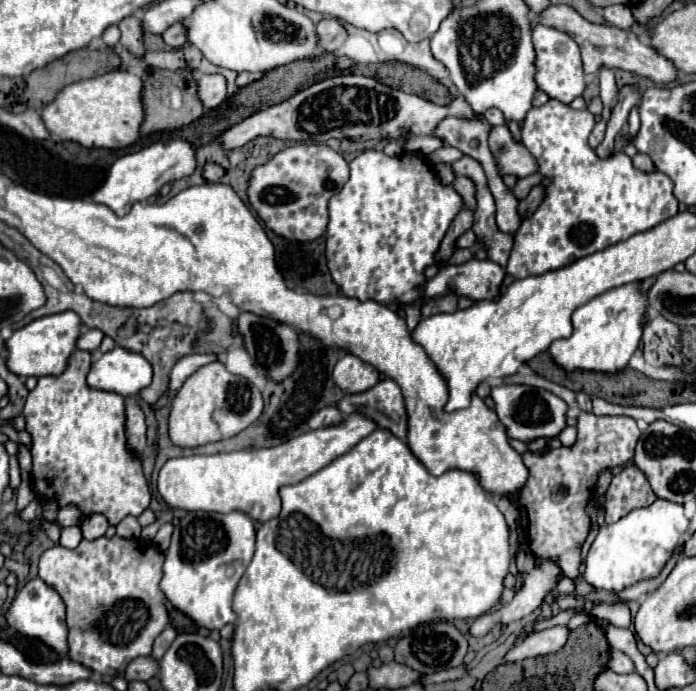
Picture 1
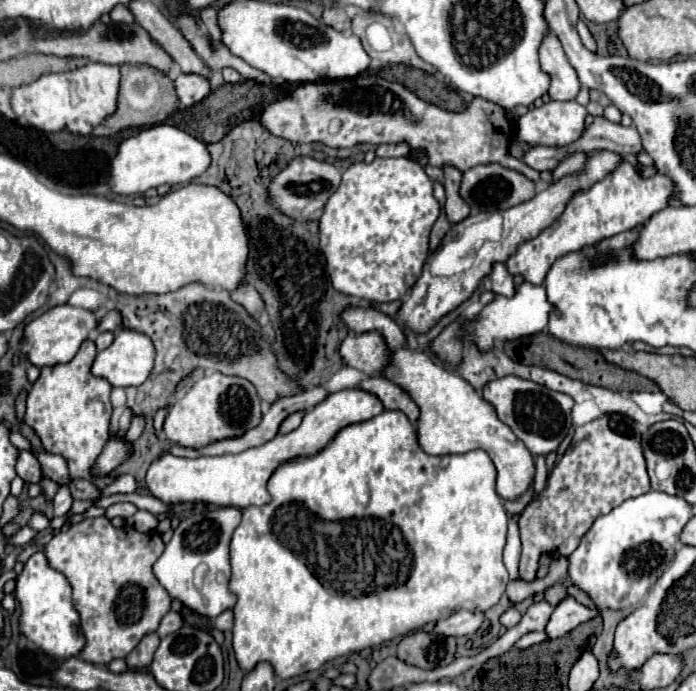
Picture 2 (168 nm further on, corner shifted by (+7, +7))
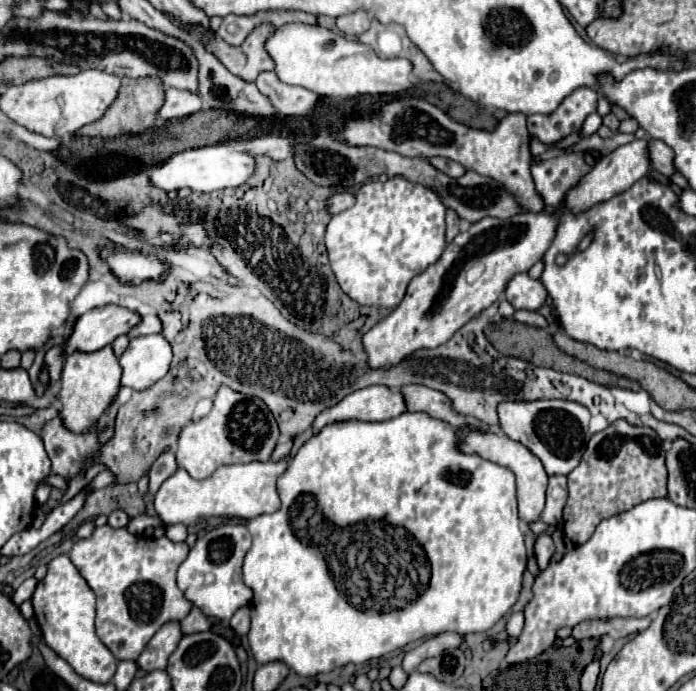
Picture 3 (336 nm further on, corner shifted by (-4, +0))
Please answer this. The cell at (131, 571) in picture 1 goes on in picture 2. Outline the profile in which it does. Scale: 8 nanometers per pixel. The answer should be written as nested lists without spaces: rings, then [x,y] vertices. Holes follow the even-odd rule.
[[[106,516],[100,518],[88,518],[80,524],[70,526],[64,532],[58,532],[46,546],[44,556],[48,564],[62,572],[70,586],[72,586],[72,598],[74,606],[80,614],[80,628],[86,638],[86,646],[80,652],[80,658],[98,666],[106,666],[116,658],[126,658],[130,650],[136,648],[136,644],[158,628],[162,616],[170,610],[170,594],[158,584],[158,580],[152,574],[152,564],[160,558],[164,552],[164,542],[158,532],[142,534],[130,526],[116,528],[110,524]]]

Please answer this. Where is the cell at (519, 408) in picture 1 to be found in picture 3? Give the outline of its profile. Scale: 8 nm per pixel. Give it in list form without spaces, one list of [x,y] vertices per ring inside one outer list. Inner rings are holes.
[[[531,401],[531,403],[501,403],[499,421],[509,439],[523,443],[545,467],[547,475],[569,475],[581,461],[589,433],[591,413],[571,401]]]

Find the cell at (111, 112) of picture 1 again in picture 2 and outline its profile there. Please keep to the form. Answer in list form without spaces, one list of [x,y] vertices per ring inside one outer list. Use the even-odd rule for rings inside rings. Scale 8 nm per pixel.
[[[90,62],[72,72],[44,74],[28,86],[18,86],[12,90],[12,108],[20,116],[22,126],[38,128],[42,132],[70,130],[74,134],[88,136],[96,124],[104,122],[112,112],[116,112],[120,84],[120,66]]]

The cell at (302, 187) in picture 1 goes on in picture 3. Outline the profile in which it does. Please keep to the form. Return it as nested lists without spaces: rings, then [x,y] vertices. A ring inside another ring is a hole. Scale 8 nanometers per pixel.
[[[337,193],[327,201],[327,209],[335,215],[335,213],[341,213],[341,211],[349,209],[353,203],[355,203],[355,197],[351,193]]]

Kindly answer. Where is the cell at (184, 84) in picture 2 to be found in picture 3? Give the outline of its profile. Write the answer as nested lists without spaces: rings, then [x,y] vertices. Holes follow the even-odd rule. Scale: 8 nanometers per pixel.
[[[165,89],[165,101],[161,109],[157,111],[159,121],[167,119],[181,119],[191,113],[197,113],[201,109],[201,99],[199,95],[193,95],[189,91],[181,89]]]

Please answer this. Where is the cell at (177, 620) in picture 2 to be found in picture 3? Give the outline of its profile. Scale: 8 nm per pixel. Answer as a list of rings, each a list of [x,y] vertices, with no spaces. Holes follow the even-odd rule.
[[[193,607],[191,613],[181,621],[181,627],[183,627],[183,633],[189,635],[197,631],[209,631],[211,623],[209,623],[209,617],[199,607]]]

